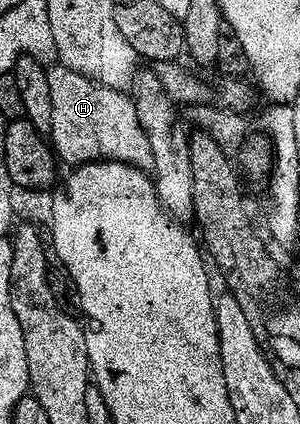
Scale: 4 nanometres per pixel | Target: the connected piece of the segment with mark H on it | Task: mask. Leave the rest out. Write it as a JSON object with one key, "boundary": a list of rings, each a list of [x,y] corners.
{"boundary":[[[59,64],[48,70],[50,84],[50,145],[61,163],[69,162],[75,168],[85,162],[129,162],[145,172],[152,169],[152,152],[150,140],[140,127],[136,103],[123,90],[103,86],[100,82],[90,80],[78,72]]]}

